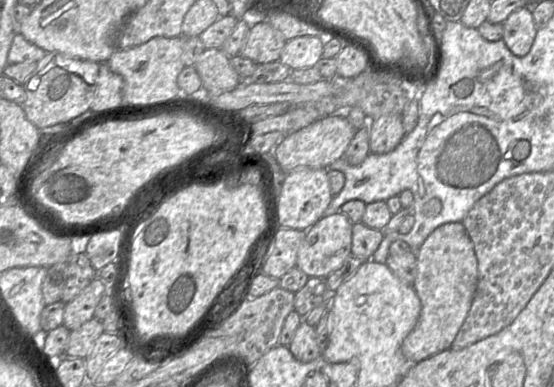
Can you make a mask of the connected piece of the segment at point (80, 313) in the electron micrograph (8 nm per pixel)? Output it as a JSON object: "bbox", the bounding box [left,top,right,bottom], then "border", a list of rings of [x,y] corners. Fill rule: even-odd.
{"bbox":[63,272,106,331],"border":[[[97,272],[97,277],[95,277],[90,284],[85,287],[79,295],[77,295],[73,300],[71,300],[69,303],[66,303],[65,305],[65,311],[64,311],[64,316],[63,316],[63,325],[68,328],[70,331],[75,330],[79,328],[81,325],[83,325],[85,322],[91,320],[94,317],[94,311],[96,309],[96,306],[98,305],[101,297],[106,293],[106,285],[104,281],[98,277],[98,272]]]}

